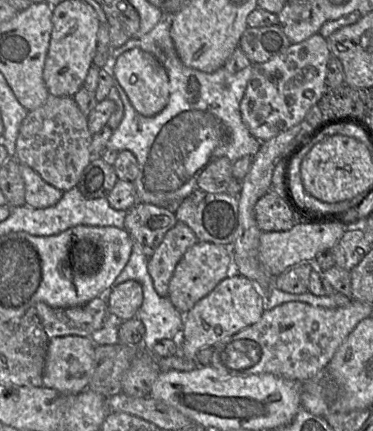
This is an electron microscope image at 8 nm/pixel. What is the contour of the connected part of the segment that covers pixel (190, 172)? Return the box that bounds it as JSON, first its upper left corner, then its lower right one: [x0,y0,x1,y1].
[107,17,262,208]

